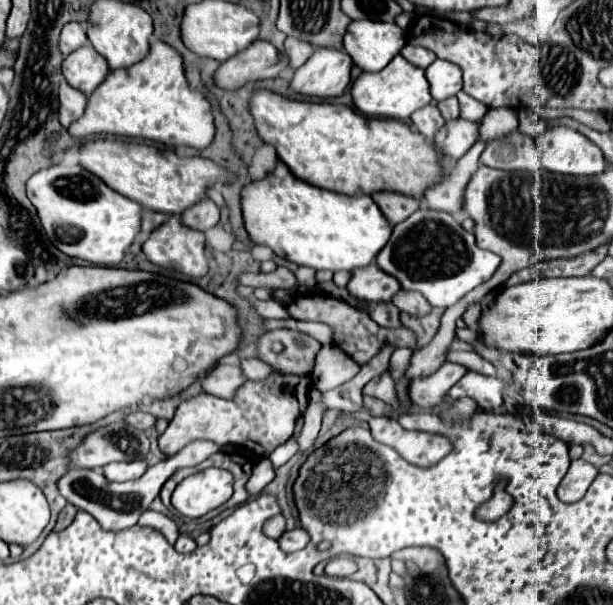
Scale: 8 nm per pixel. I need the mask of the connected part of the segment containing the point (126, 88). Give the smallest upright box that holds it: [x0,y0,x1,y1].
[69,41,215,151]

